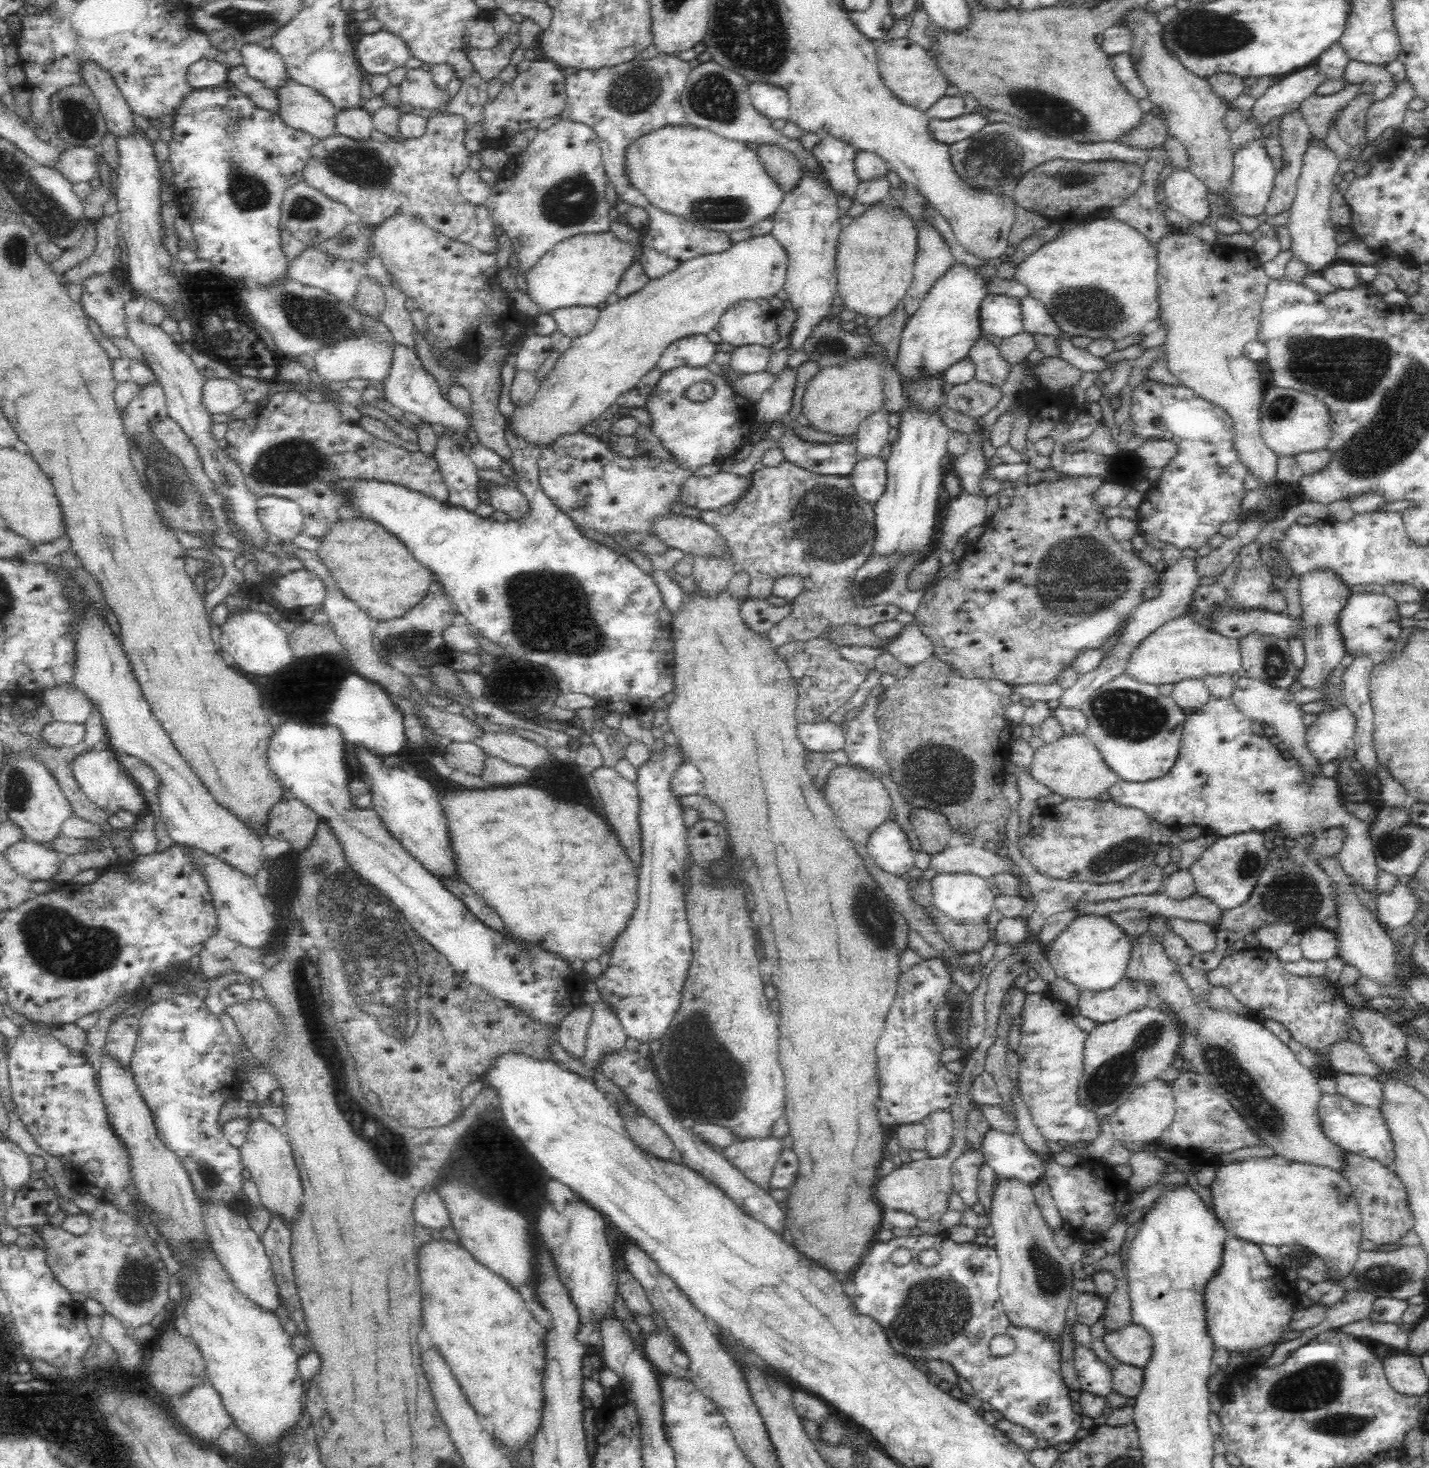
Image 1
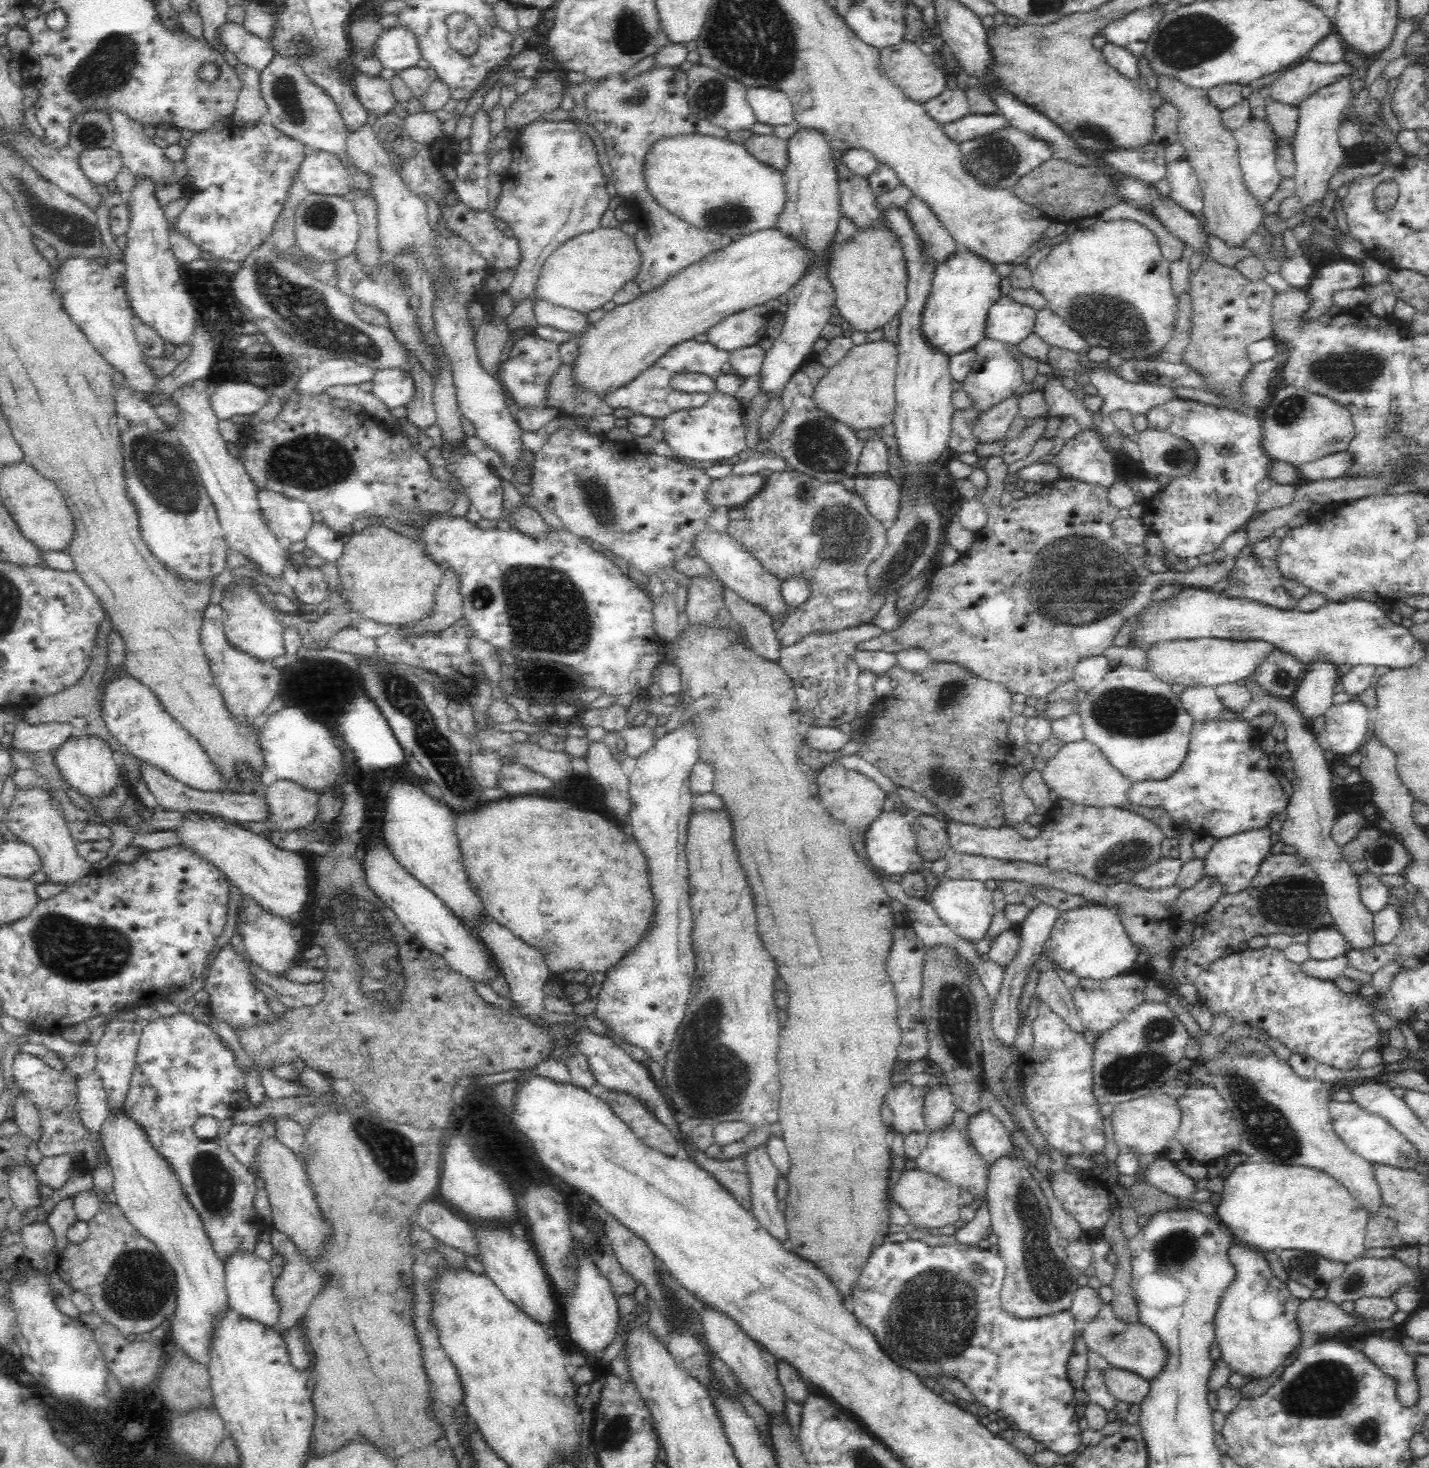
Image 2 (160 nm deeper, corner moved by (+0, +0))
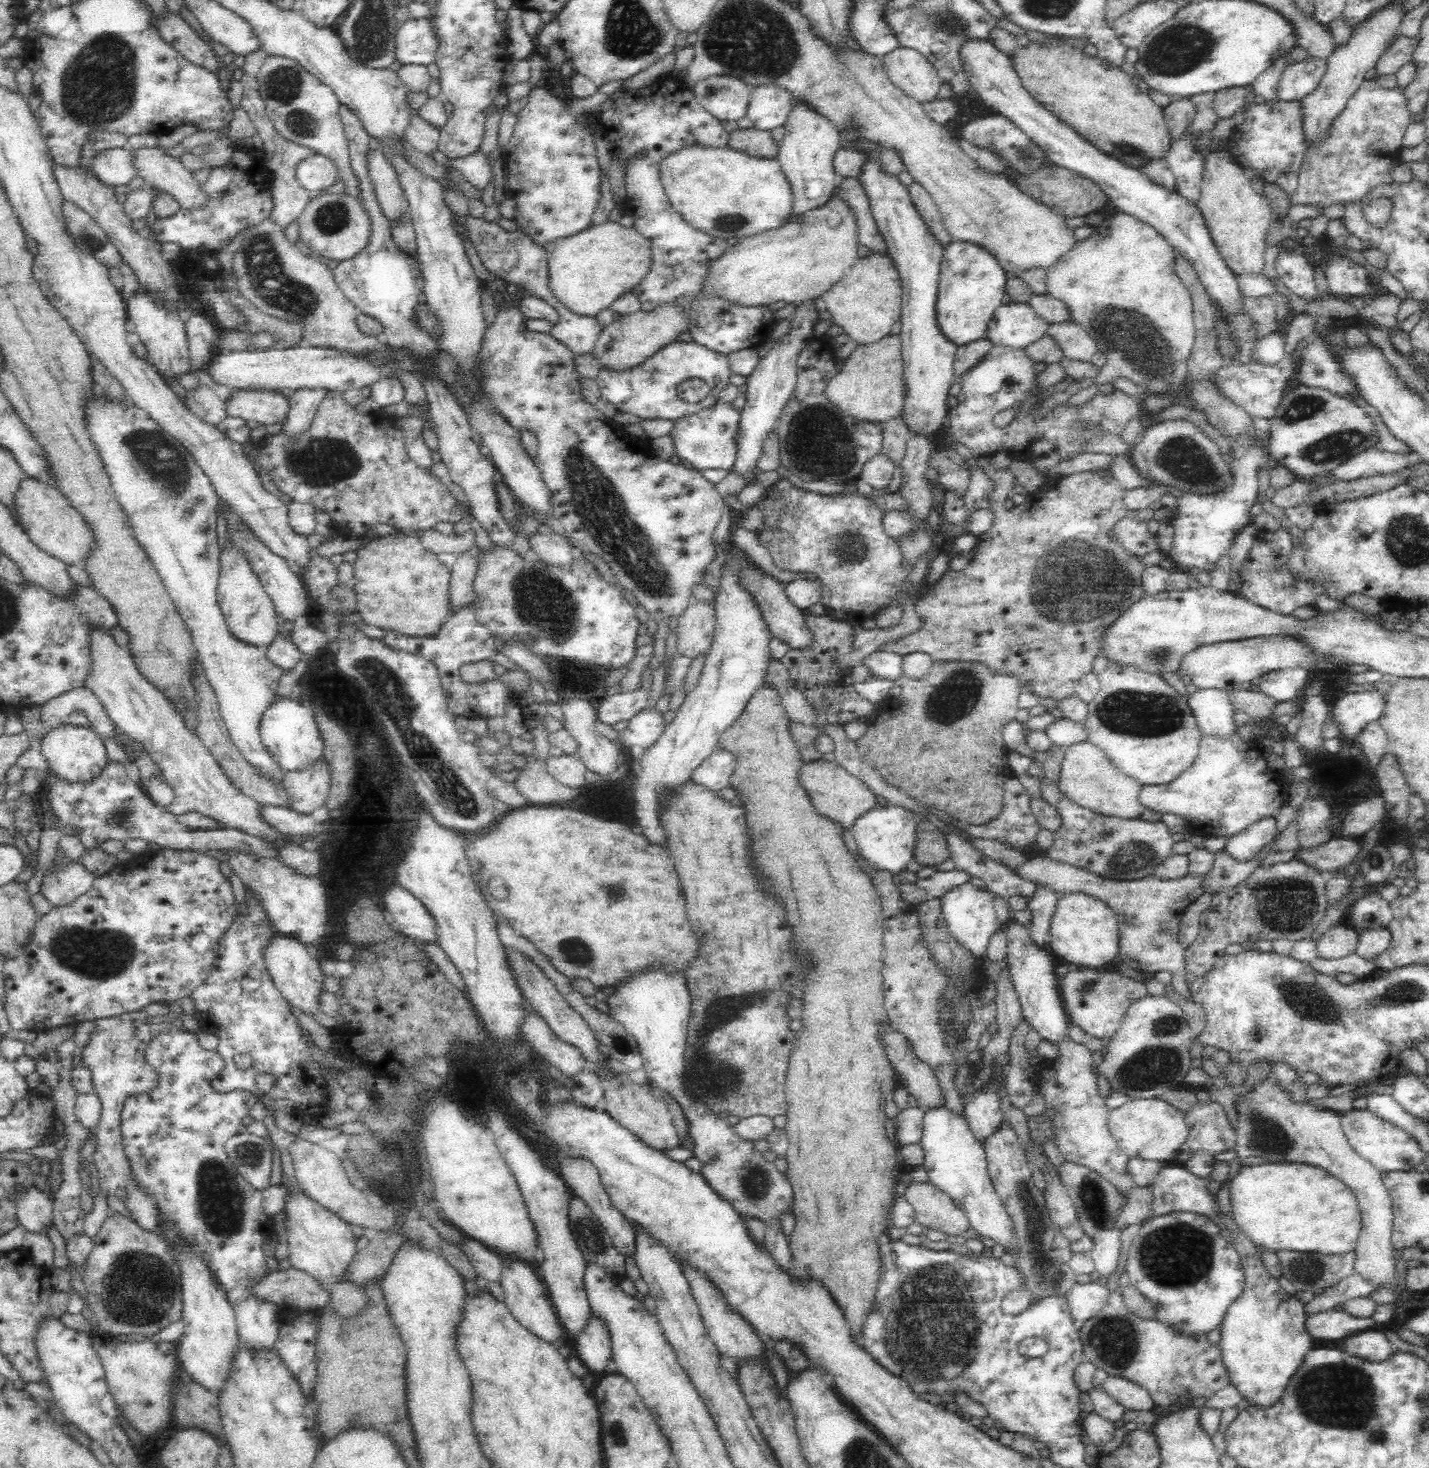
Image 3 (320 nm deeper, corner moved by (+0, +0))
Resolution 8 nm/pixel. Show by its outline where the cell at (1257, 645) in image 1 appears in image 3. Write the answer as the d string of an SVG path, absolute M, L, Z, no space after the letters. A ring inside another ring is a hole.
M1296 665L1295 667L1269 670L1254 682L1258 684L1260 692L1279 703L1298 699L1309 677L1308 667Z

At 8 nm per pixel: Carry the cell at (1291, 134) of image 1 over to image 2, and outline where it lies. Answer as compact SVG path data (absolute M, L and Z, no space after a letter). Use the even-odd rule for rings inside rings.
M1269 85L1258 90L1266 101L1267 122L1271 132L1276 138L1292 145L1296 132L1298 132L1299 109L1296 106L1272 103L1269 96Z

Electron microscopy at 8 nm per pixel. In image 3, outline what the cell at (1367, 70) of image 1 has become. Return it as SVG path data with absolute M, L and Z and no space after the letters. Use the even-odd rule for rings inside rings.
M1306 56L1302 61L1288 64L1282 71L1276 92L1280 101L1300 101L1317 86L1328 70L1326 59Z

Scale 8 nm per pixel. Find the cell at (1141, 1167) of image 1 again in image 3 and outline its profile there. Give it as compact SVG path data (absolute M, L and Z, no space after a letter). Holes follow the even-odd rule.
M1164 1163L1158 1172L1155 1172L1153 1180L1153 1202L1150 1208L1150 1217L1163 1216L1176 1211L1194 1212L1202 1214L1209 1219L1218 1212L1218 1204L1215 1196L1208 1189L1208 1177L1199 1177L1192 1174L1184 1166L1174 1166L1174 1164Z

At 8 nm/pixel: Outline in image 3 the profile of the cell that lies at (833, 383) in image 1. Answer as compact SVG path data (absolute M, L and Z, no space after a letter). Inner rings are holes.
M886 335L876 342L858 344L844 366L825 384L826 400L836 409L861 421L883 423L901 416L904 400L900 337Z

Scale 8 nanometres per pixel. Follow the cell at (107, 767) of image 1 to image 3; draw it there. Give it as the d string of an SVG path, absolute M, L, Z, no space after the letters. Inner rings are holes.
M66 724L52 728L41 738L42 755L50 763L59 778L68 782L88 784L100 778L109 759L102 737L90 728L74 727Z

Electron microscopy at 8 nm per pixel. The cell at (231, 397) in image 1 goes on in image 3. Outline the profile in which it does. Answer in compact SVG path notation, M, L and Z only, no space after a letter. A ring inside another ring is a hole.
M265 388L232 389L224 403L227 416L255 420L265 425L283 422L288 409L286 397Z

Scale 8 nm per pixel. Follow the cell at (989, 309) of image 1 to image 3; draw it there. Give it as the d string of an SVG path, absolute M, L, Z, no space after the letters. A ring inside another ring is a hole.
M1027 302L1001 304L993 312L986 338L993 345L1023 349L1046 335L1049 322L1040 318Z

